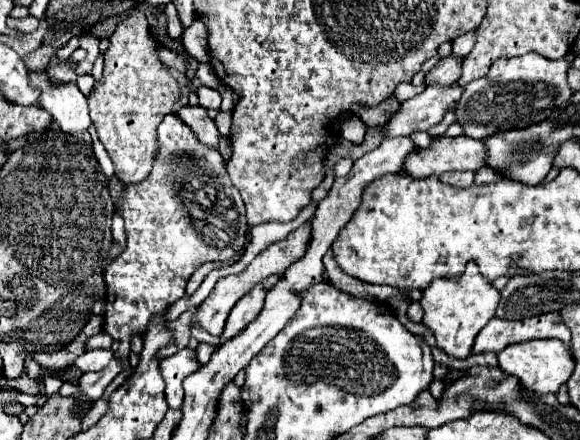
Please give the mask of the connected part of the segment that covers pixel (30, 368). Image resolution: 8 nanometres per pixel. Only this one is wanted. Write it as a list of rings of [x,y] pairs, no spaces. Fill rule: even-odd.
[[[29,353],[27,355],[27,375],[29,375],[29,379],[33,379],[33,381],[41,381],[41,371],[43,371],[43,367],[33,359],[33,353]]]

